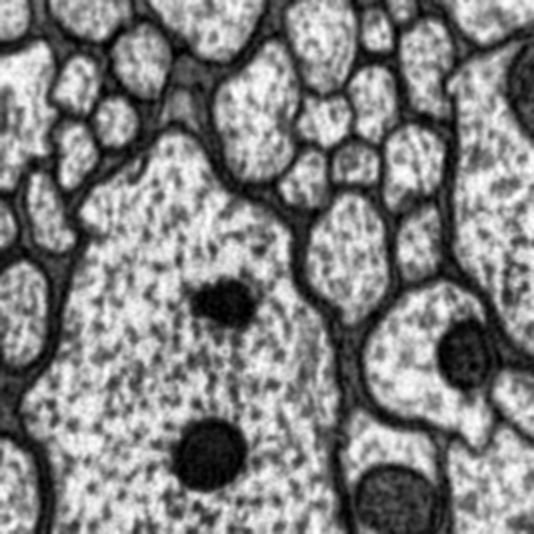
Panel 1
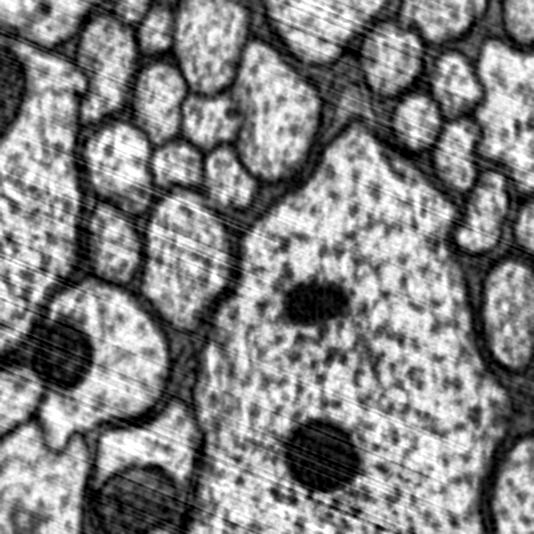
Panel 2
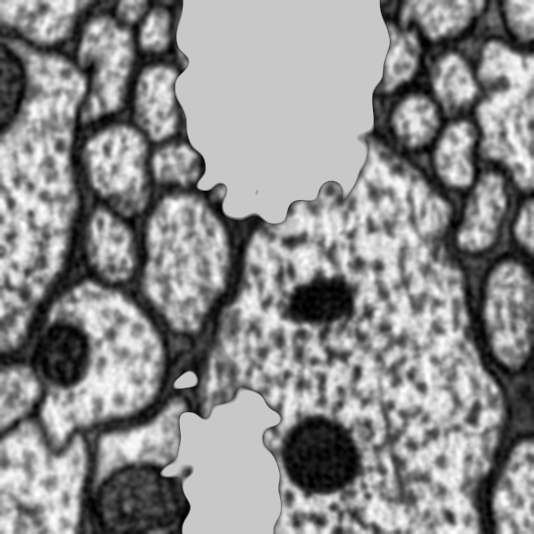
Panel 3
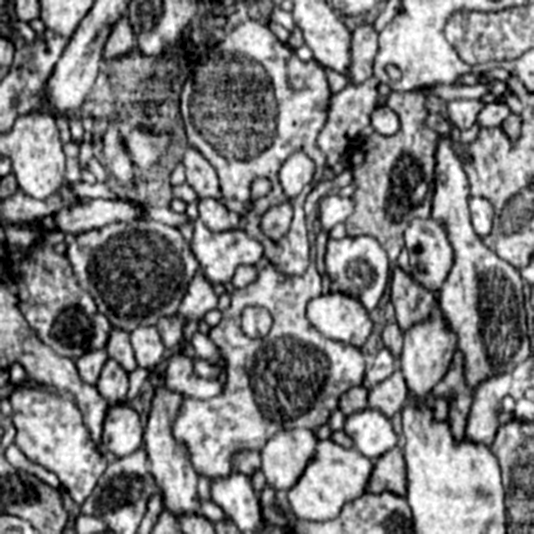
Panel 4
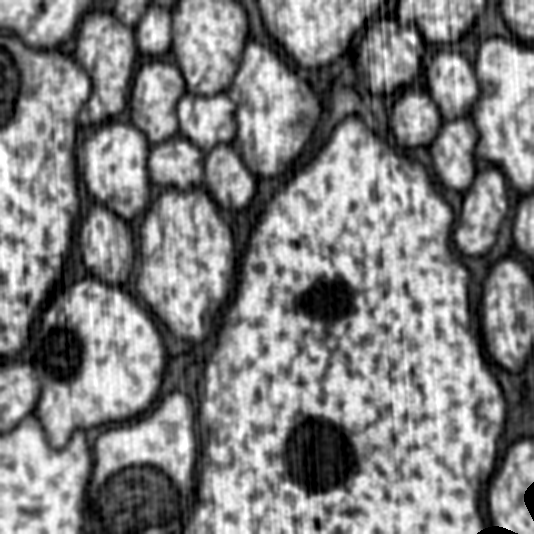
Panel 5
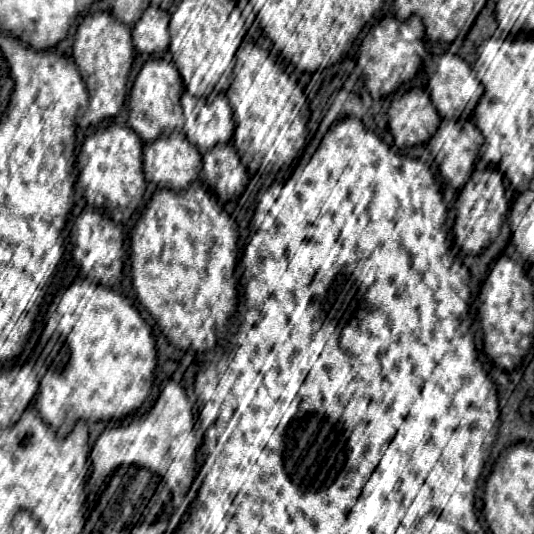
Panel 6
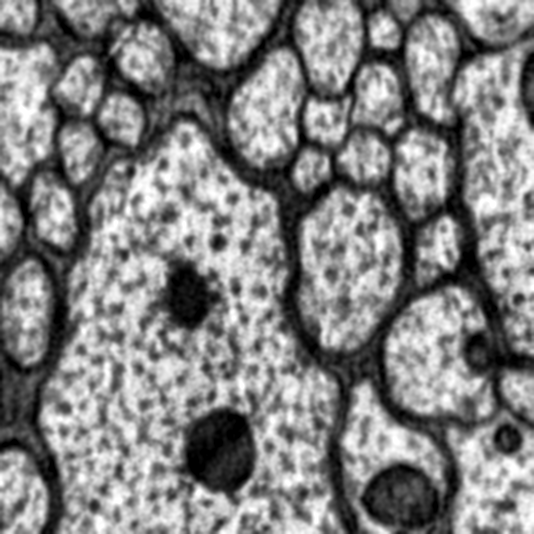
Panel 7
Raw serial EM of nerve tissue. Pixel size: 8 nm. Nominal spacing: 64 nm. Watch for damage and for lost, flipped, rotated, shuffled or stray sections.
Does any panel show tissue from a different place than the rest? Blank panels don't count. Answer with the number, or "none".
4

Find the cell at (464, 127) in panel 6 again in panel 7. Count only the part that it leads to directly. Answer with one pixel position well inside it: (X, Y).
(80, 148)

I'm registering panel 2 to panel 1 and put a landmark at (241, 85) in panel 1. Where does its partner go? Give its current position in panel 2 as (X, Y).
(292, 85)

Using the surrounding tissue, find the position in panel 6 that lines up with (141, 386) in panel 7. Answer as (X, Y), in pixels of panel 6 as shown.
(392, 386)

